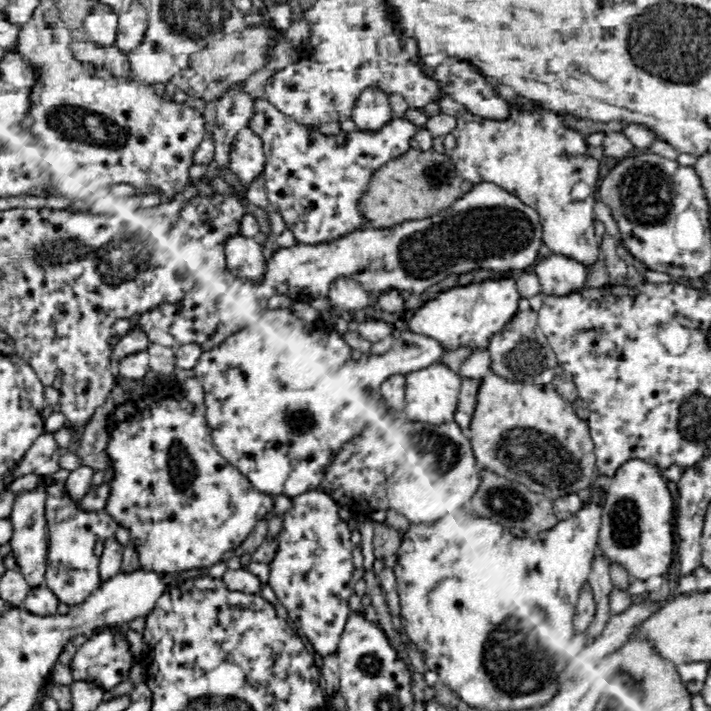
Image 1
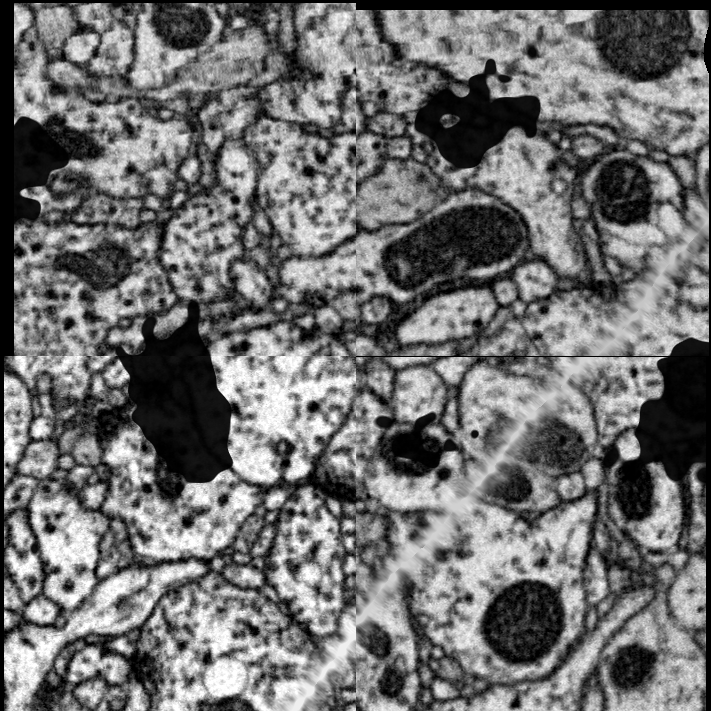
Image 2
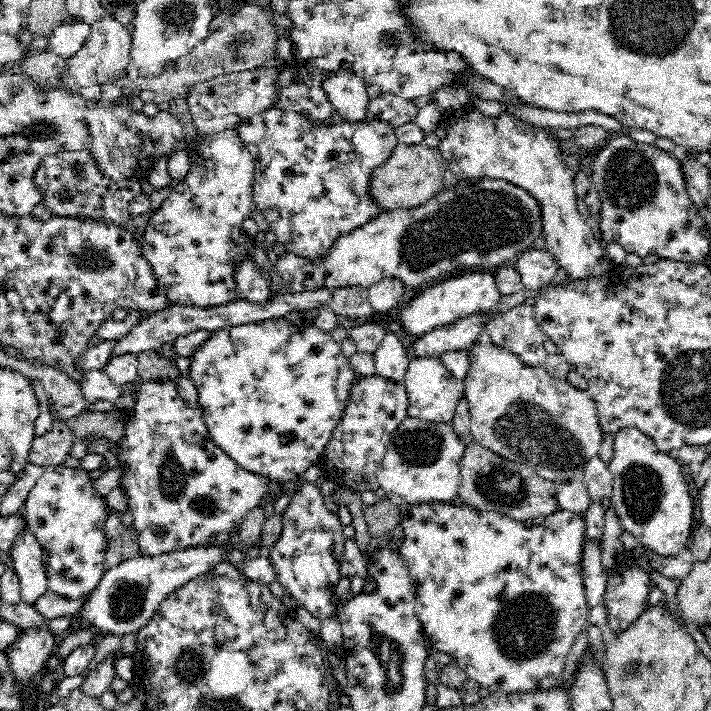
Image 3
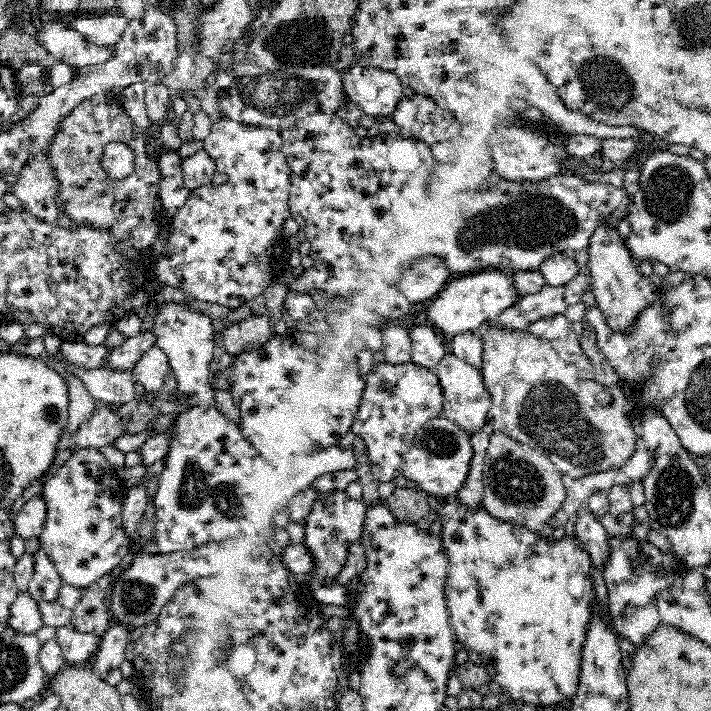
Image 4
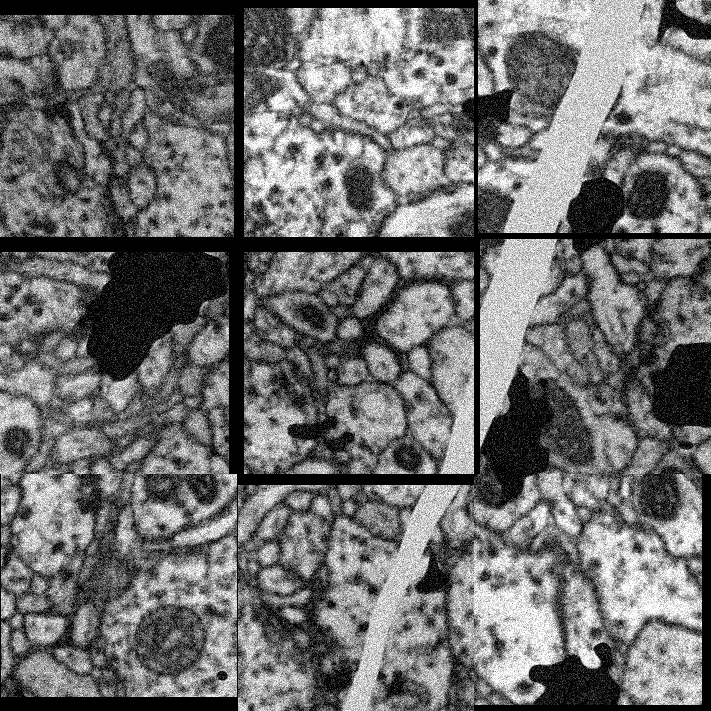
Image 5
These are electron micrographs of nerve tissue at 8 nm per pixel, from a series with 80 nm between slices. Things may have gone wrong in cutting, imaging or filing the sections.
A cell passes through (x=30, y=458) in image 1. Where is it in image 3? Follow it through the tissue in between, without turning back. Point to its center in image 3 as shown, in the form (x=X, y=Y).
(x=54, y=449)

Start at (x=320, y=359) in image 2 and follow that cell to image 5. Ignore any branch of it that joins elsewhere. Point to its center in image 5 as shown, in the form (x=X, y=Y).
(x=271, y=418)

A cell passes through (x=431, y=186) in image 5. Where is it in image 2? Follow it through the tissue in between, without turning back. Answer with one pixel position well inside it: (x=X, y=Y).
(x=402, y=191)

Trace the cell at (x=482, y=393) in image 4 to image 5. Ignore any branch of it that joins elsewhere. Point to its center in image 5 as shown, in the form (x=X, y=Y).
(x=431, y=423)

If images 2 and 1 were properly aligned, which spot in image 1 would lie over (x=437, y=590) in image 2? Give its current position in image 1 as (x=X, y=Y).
(x=440, y=616)

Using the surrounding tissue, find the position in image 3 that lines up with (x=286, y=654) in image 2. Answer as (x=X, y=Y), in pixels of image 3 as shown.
(x=288, y=648)

